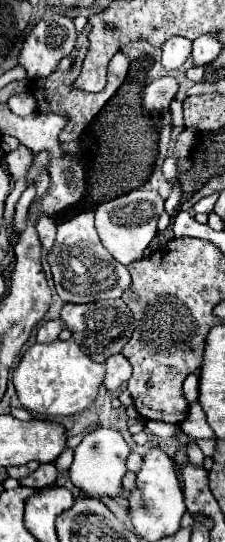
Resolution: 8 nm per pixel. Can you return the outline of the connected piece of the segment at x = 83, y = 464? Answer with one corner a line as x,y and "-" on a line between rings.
96,428
90,434
86,434
80,442
80,446
74,450
74,462
70,466
70,478
74,486
84,490
90,498
100,496
116,496
122,488
122,476
126,474
126,456
130,454
130,446
124,442
120,432
110,428

